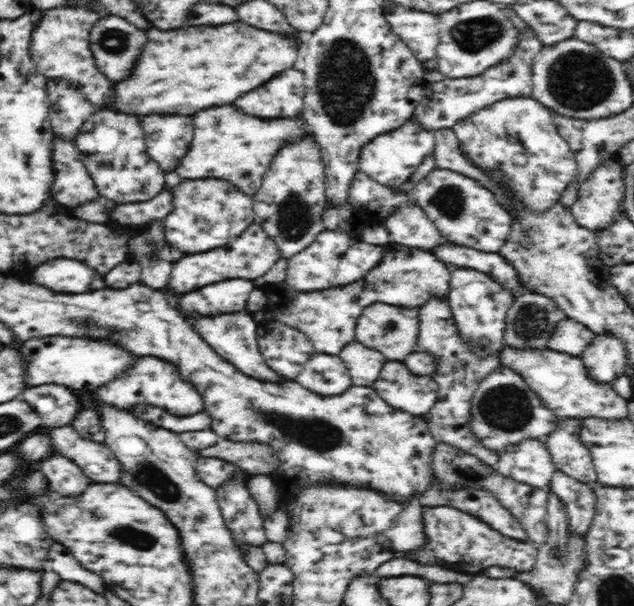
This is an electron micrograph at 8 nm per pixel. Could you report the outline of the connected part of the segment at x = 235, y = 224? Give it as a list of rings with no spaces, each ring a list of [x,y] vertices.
[[[184,179],[173,188],[172,203],[174,210],[164,220],[165,240],[184,254],[221,248],[255,222],[252,197],[225,180]]]

